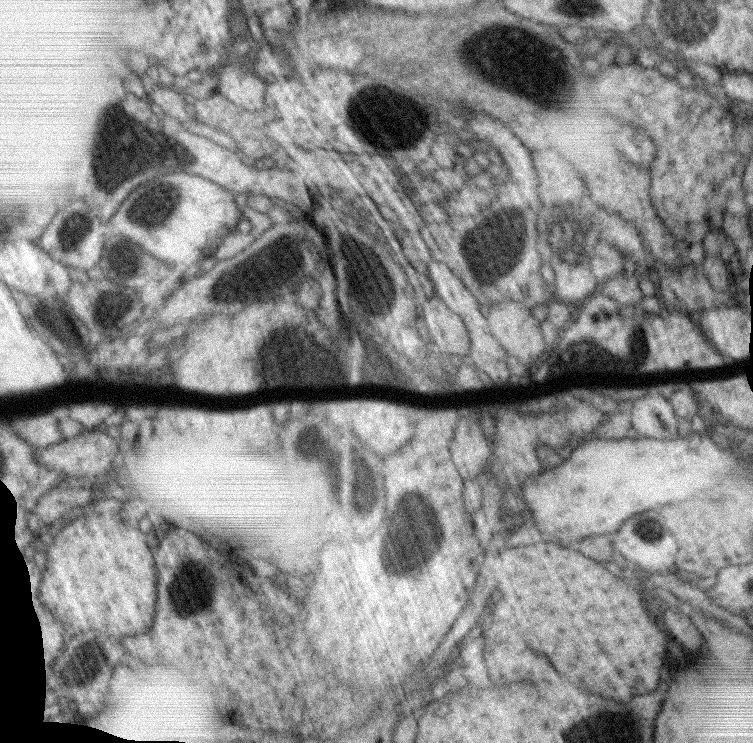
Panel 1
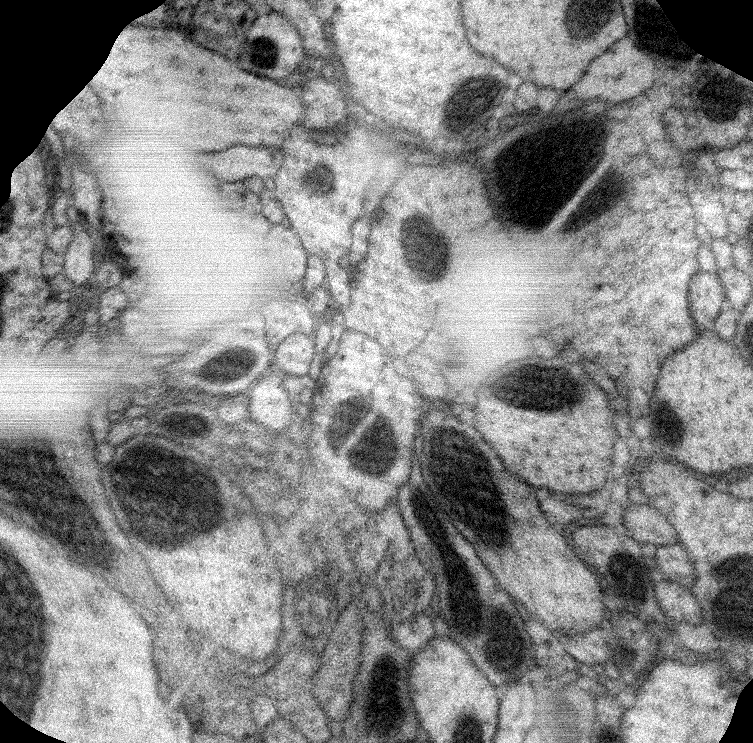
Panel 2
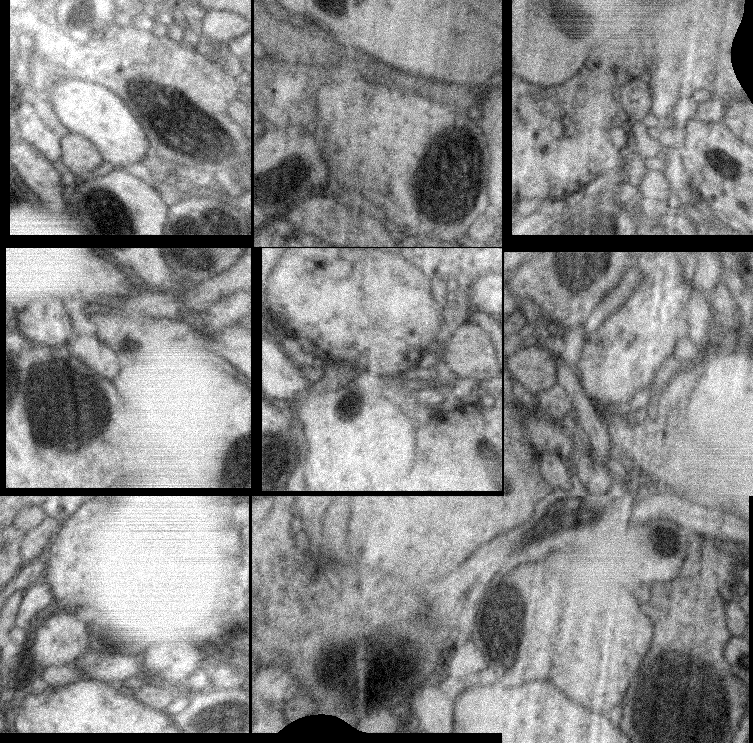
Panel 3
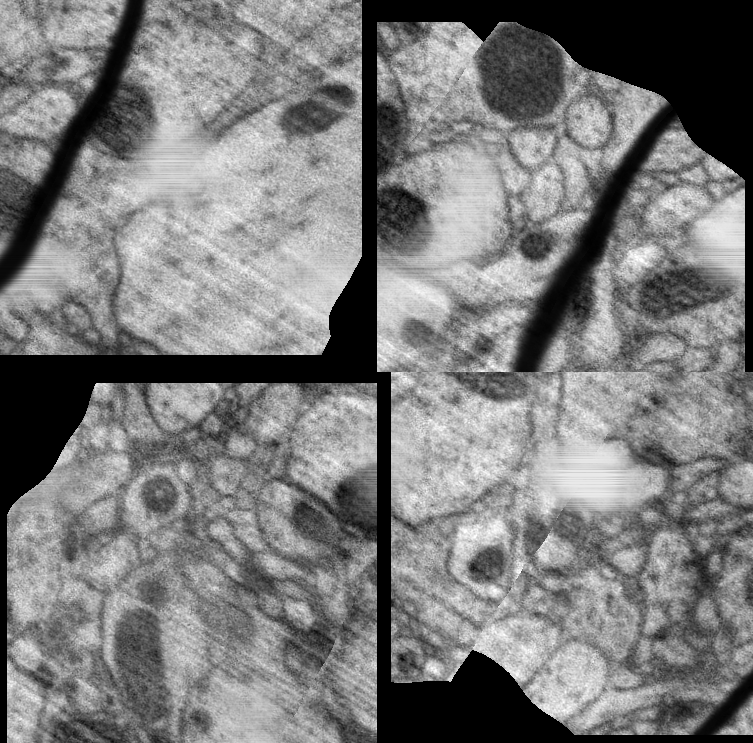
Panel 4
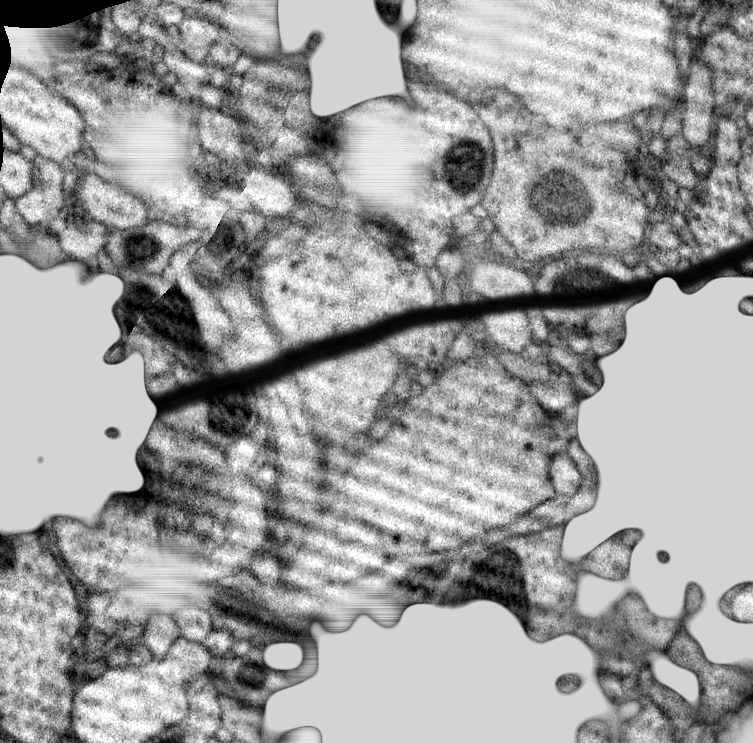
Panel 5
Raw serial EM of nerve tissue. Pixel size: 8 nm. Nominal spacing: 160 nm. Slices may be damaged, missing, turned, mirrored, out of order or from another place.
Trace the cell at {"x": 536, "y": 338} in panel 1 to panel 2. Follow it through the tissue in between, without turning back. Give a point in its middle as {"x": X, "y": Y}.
{"x": 283, "y": 317}

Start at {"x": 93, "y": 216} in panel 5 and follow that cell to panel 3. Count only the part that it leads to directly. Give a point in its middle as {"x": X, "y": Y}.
{"x": 79, "y": 155}

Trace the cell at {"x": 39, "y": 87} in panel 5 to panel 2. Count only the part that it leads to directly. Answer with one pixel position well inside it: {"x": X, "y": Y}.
{"x": 457, "y": 701}

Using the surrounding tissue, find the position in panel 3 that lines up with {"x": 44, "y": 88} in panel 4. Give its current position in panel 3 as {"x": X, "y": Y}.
{"x": 482, "y": 298}

